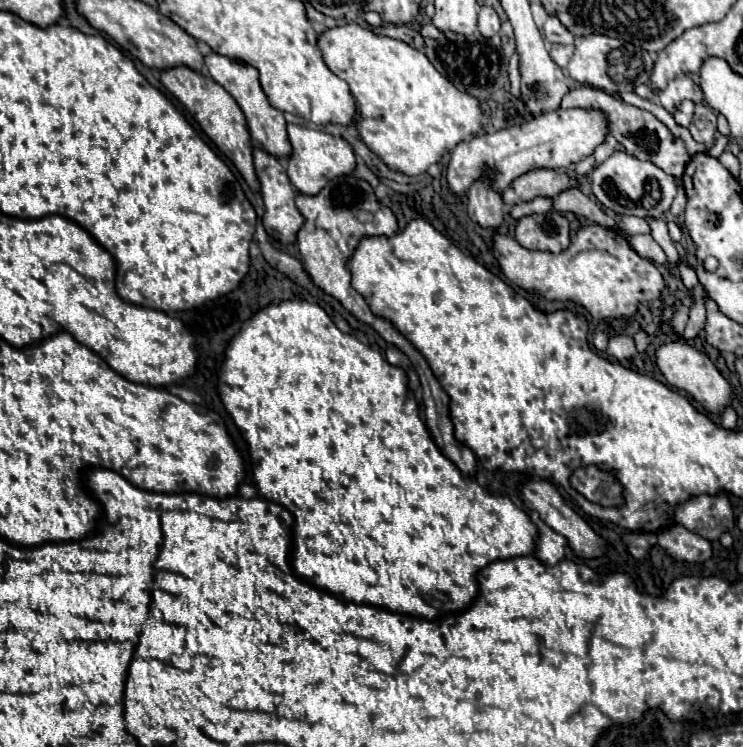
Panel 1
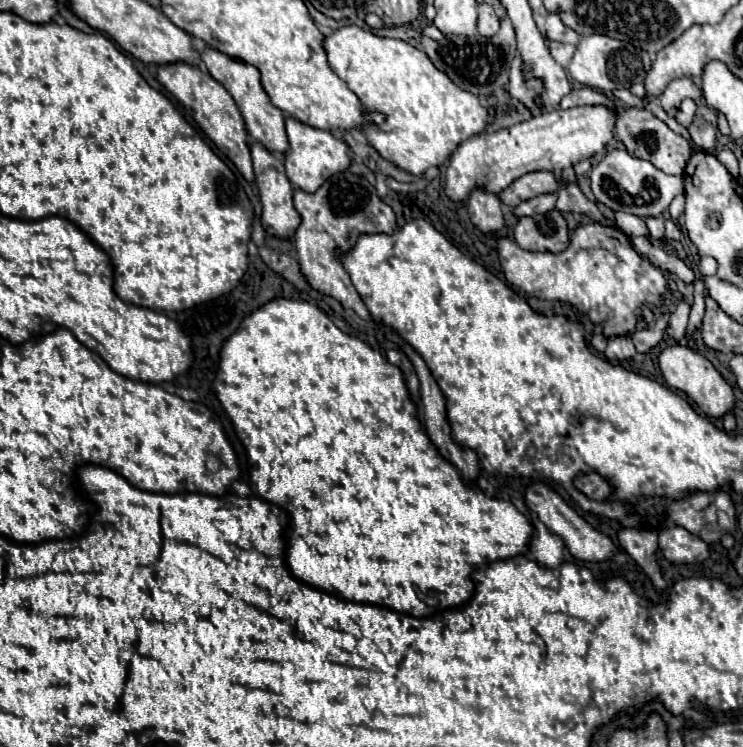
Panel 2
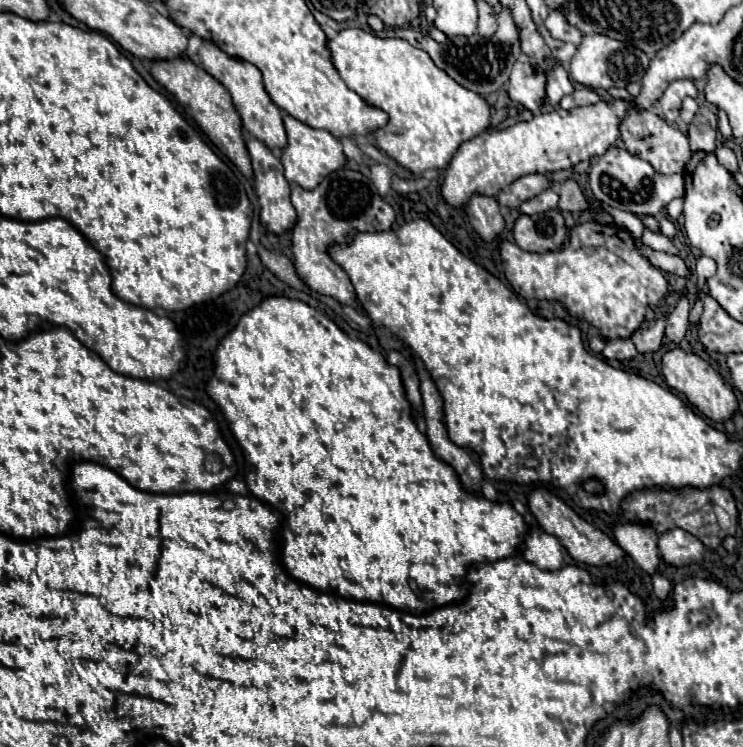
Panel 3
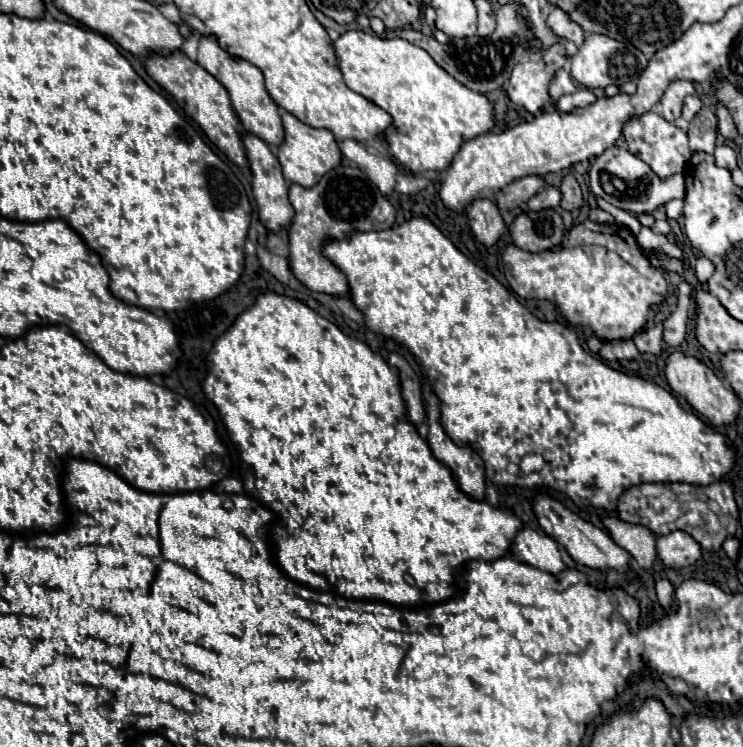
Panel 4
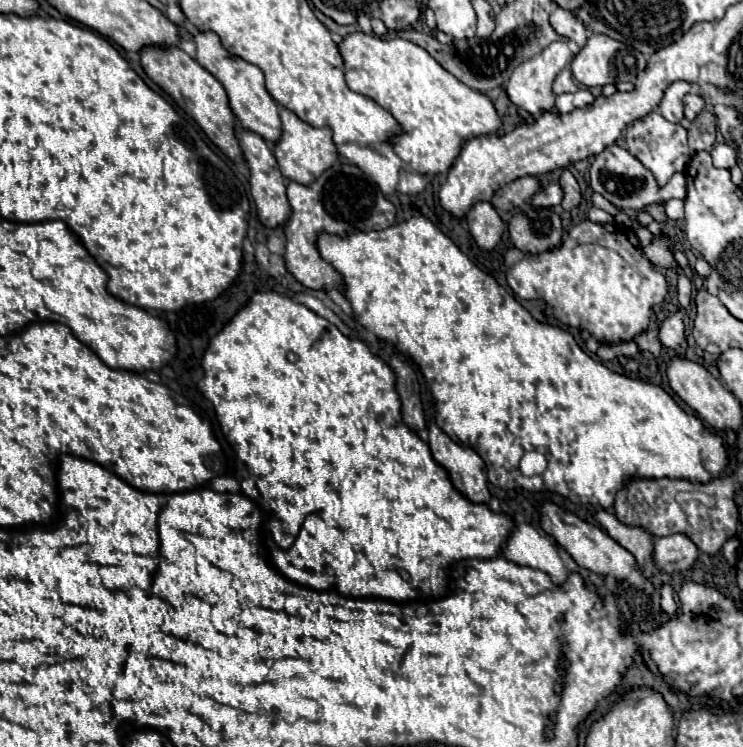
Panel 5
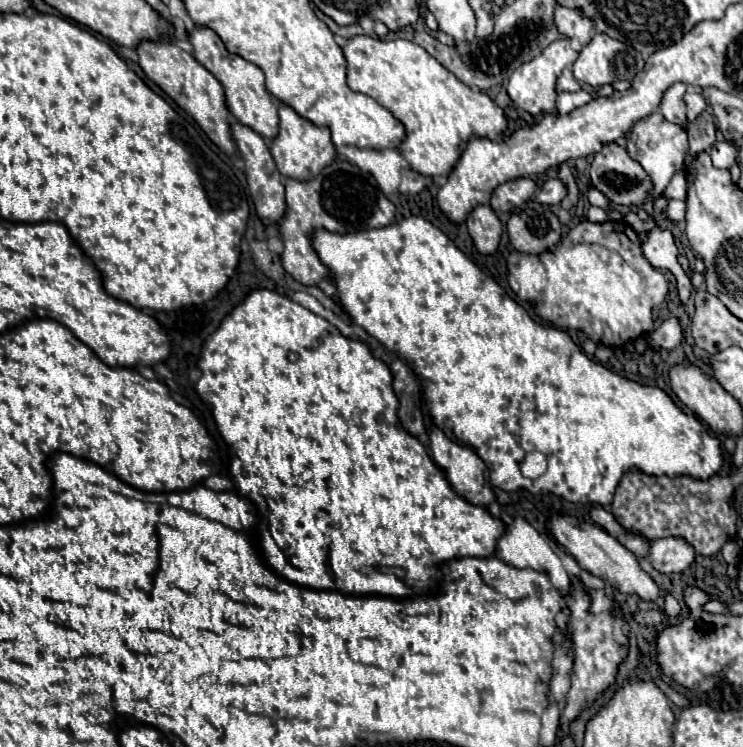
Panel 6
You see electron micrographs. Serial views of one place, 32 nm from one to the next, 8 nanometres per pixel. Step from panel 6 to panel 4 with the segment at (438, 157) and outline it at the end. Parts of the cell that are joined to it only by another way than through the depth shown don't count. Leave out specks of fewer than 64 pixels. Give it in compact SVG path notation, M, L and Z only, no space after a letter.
M350 30L334 42L334 48L346 86L394 118L392 128L384 134L384 144L416 174L426 170L444 172L462 142L486 134L496 126L494 108L484 94L454 80L426 50L408 40L388 40L362 30Z

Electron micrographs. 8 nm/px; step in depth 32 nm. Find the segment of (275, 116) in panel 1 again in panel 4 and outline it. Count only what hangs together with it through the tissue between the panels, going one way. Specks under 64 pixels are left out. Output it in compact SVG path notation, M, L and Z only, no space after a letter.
M200 36L198 42L200 42L200 46L198 46L198 64L202 68L206 68L228 90L232 108L234 108L234 112L236 112L236 116L242 124L242 130L250 132L250 134L256 134L266 144L272 144L272 146L282 144L284 128L282 128L282 120L280 120L280 114L278 114L278 104L266 92L264 76L262 76L260 68L256 68L254 64L250 64L242 58L230 56L226 50L220 48L216 36Z

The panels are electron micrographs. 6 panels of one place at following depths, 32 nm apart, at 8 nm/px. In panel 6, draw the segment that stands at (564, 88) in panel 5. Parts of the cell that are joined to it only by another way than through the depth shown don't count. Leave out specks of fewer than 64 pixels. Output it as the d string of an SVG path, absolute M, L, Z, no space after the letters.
M564 68L562 74L560 75L560 80L556 84L556 90L558 92L574 92L574 90L580 90L580 82L572 76L572 70L570 68Z

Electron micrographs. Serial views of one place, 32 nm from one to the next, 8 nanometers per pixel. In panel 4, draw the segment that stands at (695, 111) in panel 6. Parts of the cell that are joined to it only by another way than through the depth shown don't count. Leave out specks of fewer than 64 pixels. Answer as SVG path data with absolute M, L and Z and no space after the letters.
M692 94L692 96L686 96L684 98L684 110L682 110L682 118L686 118L688 122L694 118L694 114L704 106L704 102L700 100L700 96Z

